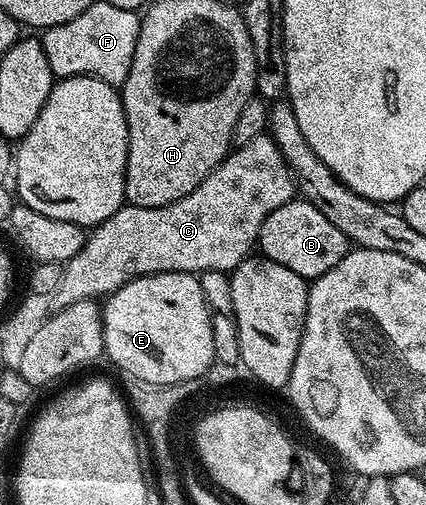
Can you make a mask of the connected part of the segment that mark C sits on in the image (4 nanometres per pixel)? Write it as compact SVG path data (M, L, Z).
M270 134L253 137L249 145L236 146L181 201L160 207L124 205L113 217L90 228L81 253L63 264L61 281L49 297L50 306L58 309L77 305L77 301L98 300L130 279L159 271L190 275L201 271L230 273L256 250L265 217L296 195L295 177Z

